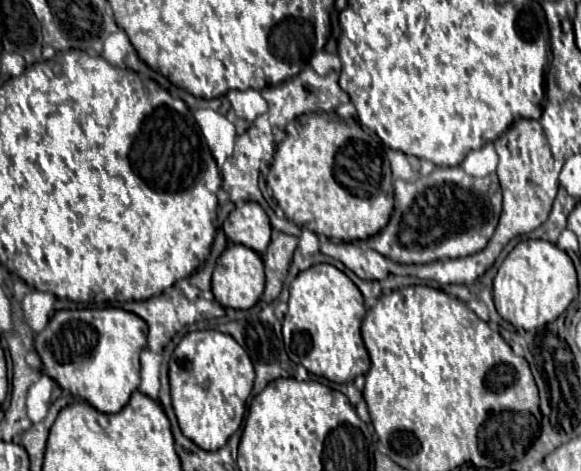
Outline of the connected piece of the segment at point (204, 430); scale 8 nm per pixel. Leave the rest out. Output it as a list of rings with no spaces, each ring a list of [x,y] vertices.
[[[218,330],[186,334],[170,358],[172,406],[184,436],[204,450],[222,448],[244,420],[246,398],[252,392],[252,382],[254,366],[244,348],[232,336]]]

